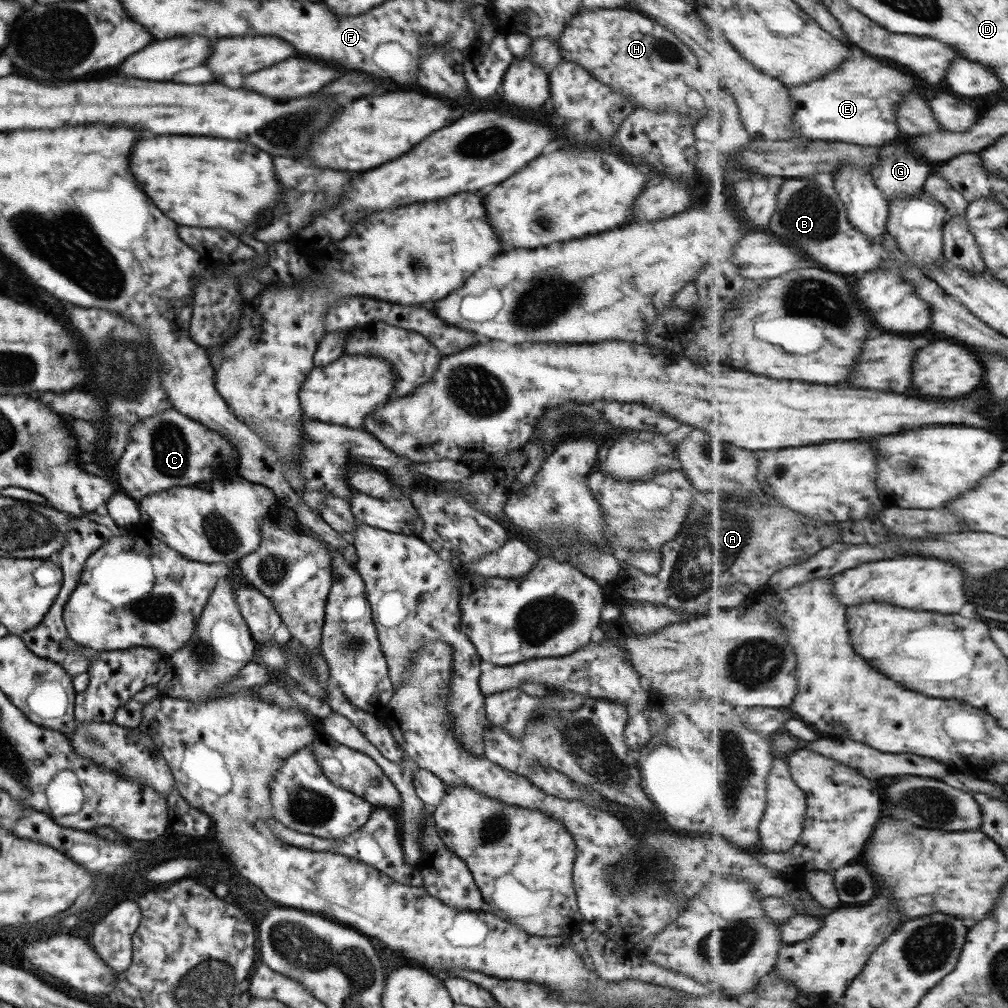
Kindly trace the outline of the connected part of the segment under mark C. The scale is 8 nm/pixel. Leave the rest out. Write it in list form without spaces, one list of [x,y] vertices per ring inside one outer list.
[[[172,407],[138,420],[126,437],[128,442],[112,469],[115,469],[121,490],[137,501],[171,487],[220,480],[237,469],[238,453],[226,438],[179,414]]]

